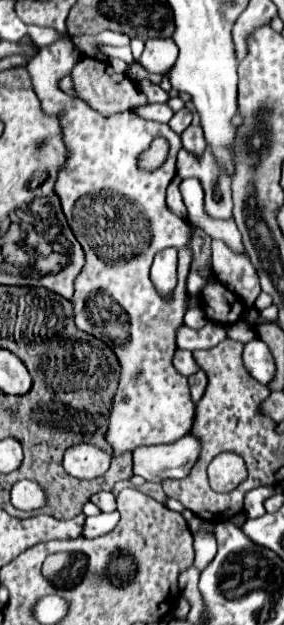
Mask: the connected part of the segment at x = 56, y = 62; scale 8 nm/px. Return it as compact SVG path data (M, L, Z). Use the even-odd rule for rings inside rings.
M61 40L41 48L27 64L27 70L43 110L61 116L69 160L63 172L59 172L55 192L61 198L67 222L87 258L83 272L75 280L75 324L79 330L111 342L113 352L119 356L121 378L109 416L107 442L113 446L115 454L123 454L137 446L175 442L179 436L189 434L193 426L189 384L173 366L173 354L177 350L175 336L183 326L183 316L187 312L185 282L193 258L189 250L191 228L185 218L167 208L165 188L175 176L175 160L181 142L185 150L201 158L205 140L201 126L195 124L191 124L179 140L167 124L145 120L135 112L119 112L111 118L103 118L87 102L63 94L57 82L71 72L79 58L81 52L73 42ZM157 136L167 138L171 144L167 164L155 172L135 172L139 152L149 148ZM165 248L177 248L179 254L179 286L171 300L161 298L149 280L153 258ZM113 300L123 312L115 312Z

